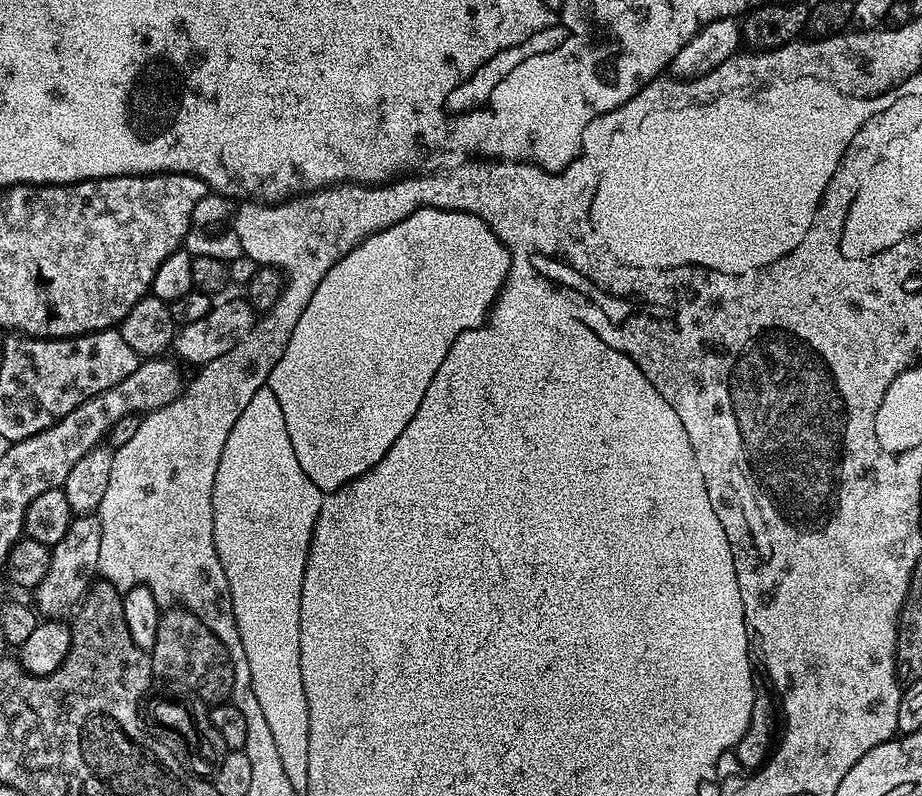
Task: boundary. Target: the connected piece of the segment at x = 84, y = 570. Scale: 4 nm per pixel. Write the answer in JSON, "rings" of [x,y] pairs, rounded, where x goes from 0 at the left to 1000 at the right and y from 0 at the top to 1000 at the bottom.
{"rings":[[[95,644],[79,649],[76,666],[65,681],[55,687],[54,716],[50,726],[37,740],[38,763],[48,771],[69,771],[77,759],[86,760],[100,736],[105,721],[111,658],[107,647]]]}

